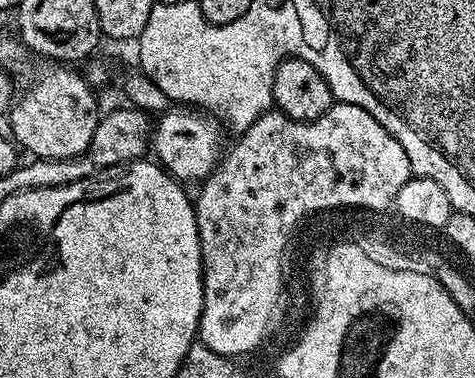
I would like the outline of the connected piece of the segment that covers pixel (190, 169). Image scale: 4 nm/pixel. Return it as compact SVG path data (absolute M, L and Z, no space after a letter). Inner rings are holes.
M172 107L169 113L160 117L160 122L155 122L150 133L150 149L155 160L163 165L177 181L203 182L215 171L222 156L220 149L220 129L222 125L215 116L203 111L193 111L188 107Z

